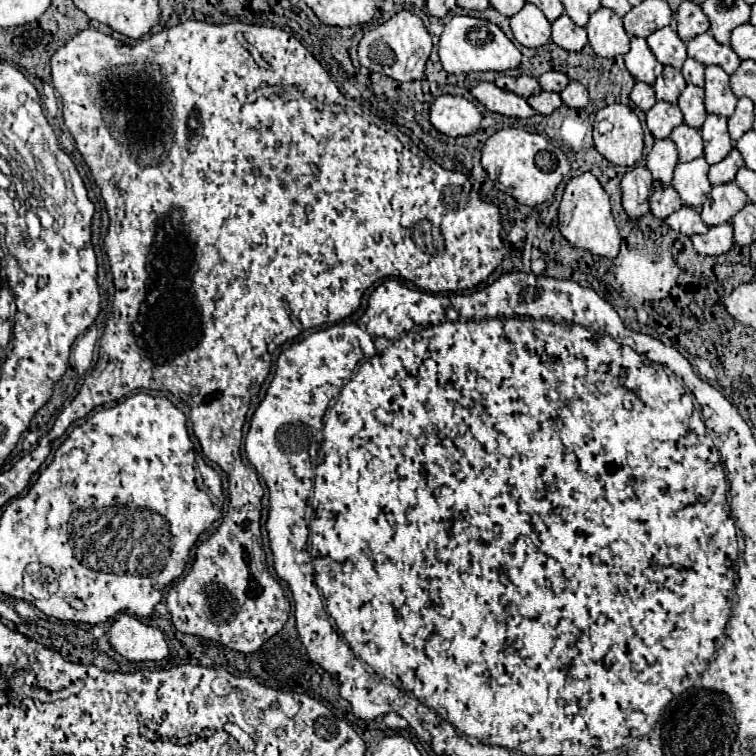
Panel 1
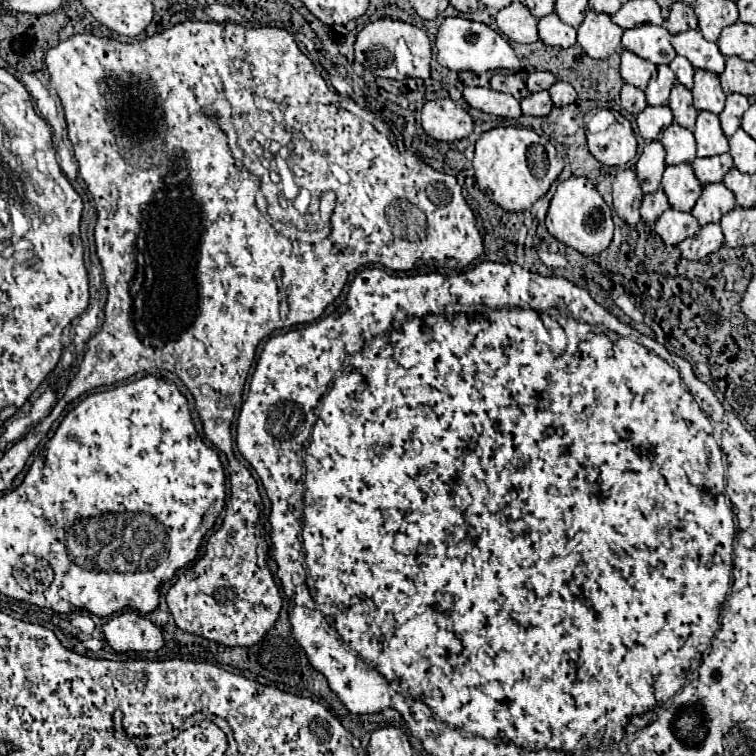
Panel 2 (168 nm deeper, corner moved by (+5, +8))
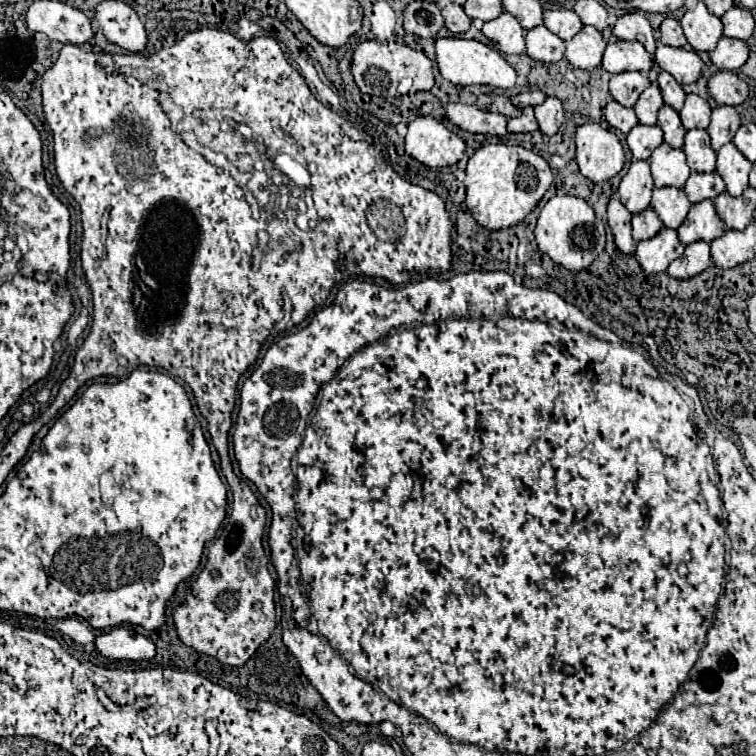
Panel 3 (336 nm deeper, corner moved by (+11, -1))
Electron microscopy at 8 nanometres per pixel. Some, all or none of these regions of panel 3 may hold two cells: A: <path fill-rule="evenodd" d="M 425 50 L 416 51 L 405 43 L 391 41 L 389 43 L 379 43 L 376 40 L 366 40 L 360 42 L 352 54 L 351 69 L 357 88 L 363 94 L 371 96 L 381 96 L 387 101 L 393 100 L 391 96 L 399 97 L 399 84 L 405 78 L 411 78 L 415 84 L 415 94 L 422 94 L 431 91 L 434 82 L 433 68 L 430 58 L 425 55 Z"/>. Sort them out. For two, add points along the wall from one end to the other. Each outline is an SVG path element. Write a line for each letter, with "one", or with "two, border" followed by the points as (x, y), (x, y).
A: one

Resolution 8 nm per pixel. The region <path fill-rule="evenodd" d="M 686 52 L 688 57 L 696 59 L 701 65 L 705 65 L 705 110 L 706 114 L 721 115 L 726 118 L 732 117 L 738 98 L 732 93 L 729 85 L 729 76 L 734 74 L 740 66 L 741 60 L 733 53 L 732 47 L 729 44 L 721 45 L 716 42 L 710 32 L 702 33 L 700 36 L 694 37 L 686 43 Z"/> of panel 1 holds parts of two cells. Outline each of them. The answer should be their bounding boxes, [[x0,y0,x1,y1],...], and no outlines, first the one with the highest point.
[[686,32,741,76],[705,65,738,117]]

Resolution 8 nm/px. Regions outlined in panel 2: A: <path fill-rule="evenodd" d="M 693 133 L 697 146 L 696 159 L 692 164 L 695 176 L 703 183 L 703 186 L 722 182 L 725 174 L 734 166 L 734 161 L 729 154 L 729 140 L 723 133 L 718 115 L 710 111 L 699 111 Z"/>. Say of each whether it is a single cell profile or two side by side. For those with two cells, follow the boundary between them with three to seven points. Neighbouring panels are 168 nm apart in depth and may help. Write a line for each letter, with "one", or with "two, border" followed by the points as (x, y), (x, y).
A: two, border (728, 152), (712, 155), (696, 157)

